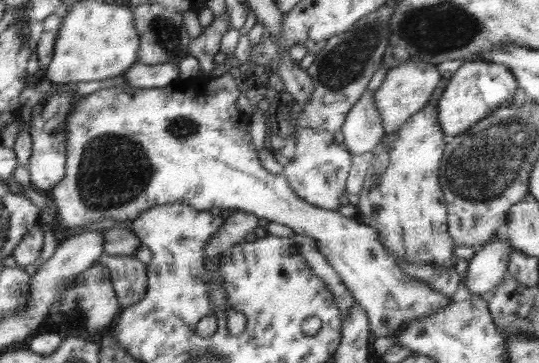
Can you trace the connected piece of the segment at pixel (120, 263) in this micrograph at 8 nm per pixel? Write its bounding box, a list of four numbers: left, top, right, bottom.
[96,254,147,309]

